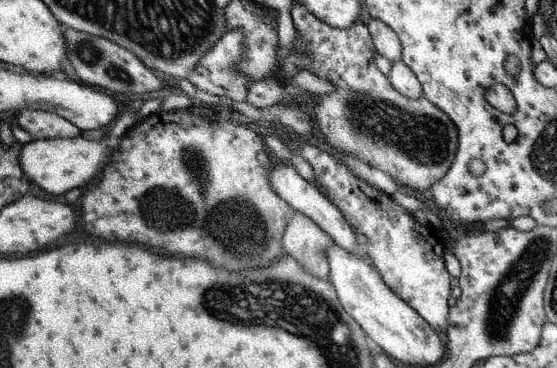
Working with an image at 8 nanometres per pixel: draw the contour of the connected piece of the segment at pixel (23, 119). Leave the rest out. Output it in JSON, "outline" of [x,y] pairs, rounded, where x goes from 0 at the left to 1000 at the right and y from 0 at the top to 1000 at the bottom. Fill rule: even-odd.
{"outline":[[[41,299],[31,307],[32,342],[57,367],[61,380],[120,375],[145,370],[145,359],[97,307],[75,299]]]}

